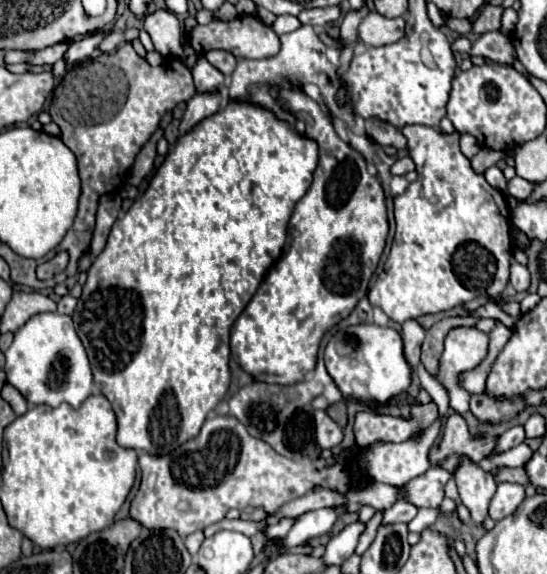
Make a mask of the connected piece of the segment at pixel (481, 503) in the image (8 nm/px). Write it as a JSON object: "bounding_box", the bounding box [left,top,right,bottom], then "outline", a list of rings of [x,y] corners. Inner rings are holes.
{"bounding_box":[453,457,497,523],"outline":[[[463,457],[461,465],[453,473],[453,479],[457,481],[463,505],[471,511],[471,521],[483,523],[487,517],[489,501],[497,487],[495,477],[491,473],[485,473],[473,459]]]}

